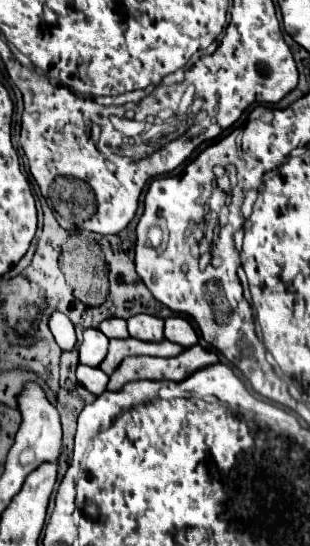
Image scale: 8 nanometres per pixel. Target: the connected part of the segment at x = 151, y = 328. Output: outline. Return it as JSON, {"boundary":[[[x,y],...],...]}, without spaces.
{"boundary":[[[151,314],[131,316],[127,320],[127,326],[129,326],[129,334],[133,338],[139,338],[139,340],[161,342],[165,338],[163,336],[163,320],[157,316],[151,316]]]}

